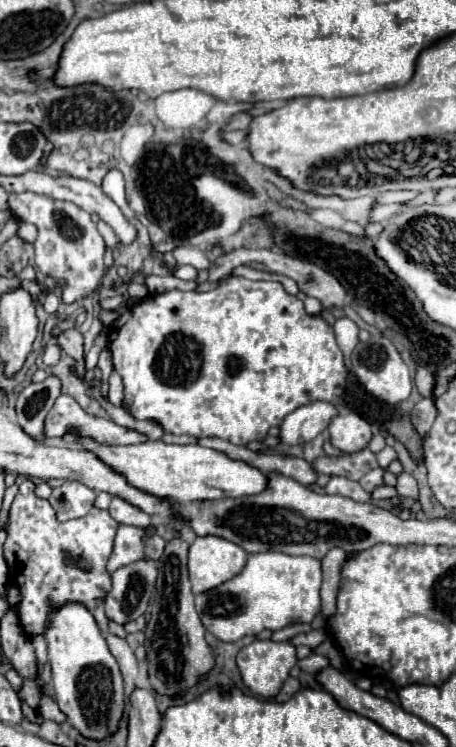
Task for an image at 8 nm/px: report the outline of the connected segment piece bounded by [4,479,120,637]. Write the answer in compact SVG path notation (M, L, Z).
M30 479L20 483L20 491L8 511L8 523L4 525L4 559L8 563L8 583L12 555L20 569L12 575L12 585L20 591L18 619L28 637L44 635L50 611L56 611L66 603L82 603L86 609L94 611L96 605L106 599L112 587L106 561L112 553L114 537L120 525L106 509L98 507L92 507L82 519L58 521L50 501L36 497L34 489L36 485Z

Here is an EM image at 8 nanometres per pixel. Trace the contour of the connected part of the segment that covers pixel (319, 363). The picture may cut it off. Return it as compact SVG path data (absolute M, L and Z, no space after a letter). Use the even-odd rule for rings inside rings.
M230 277L226 283L218 285L214 291L198 293L198 291L164 291L156 295L148 295L142 301L136 301L132 307L128 307L126 313L122 313L108 329L108 349L114 359L114 369L120 373L124 381L124 407L130 415L136 419L152 419L162 425L164 431L174 435L194 435L194 437L220 437L234 445L246 445L254 439L264 439L268 435L270 427L276 427L284 421L288 413L294 409L308 405L312 401L330 401L340 403L346 387L346 367L344 367L344 355L334 339L334 329L322 321L318 315L308 315L304 311L304 303L288 295L278 281L250 281L244 277Z

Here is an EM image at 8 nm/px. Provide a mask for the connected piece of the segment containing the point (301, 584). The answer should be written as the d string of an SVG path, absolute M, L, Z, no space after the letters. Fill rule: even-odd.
M266 551L252 553L246 567L234 579L200 597L200 619L206 631L220 641L238 641L244 635L260 631L278 631L294 623L312 623L320 613L322 563L310 557L292 557L286 553Z

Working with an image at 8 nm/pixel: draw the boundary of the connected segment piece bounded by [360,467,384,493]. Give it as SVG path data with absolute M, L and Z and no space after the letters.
M376 467L374 471L368 471L362 479L360 479L360 485L370 493L374 487L378 487L378 485L382 485L382 475L384 475L384 469L380 469L380 467Z

